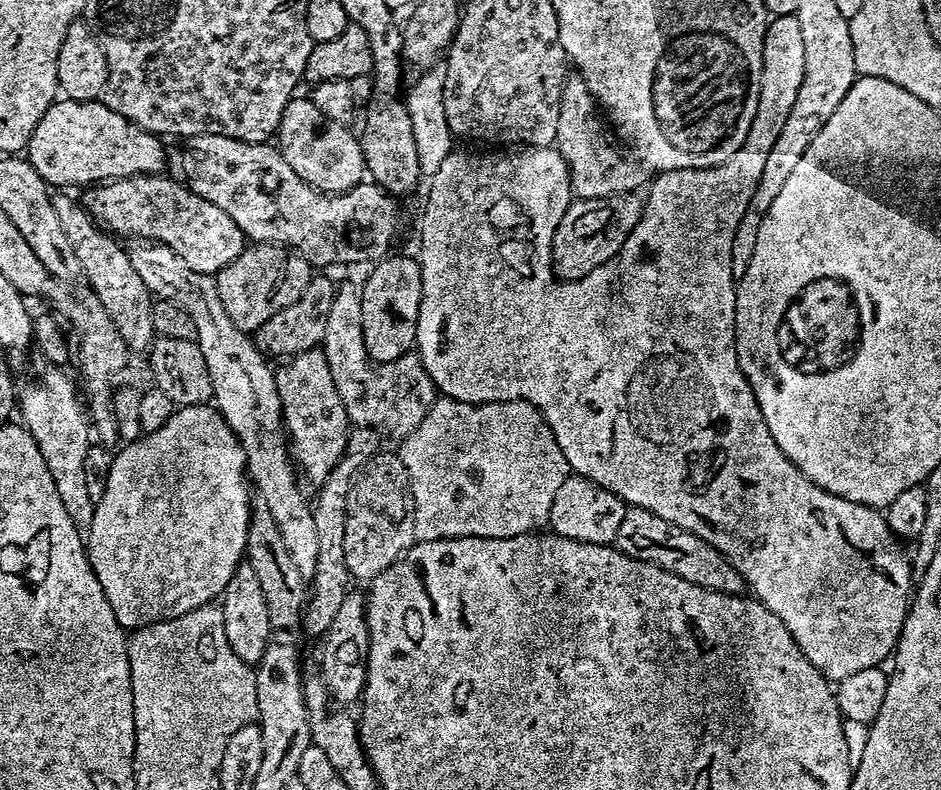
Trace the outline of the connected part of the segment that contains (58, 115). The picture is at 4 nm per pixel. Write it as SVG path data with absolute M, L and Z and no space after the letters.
M57 99L34 126L26 159L53 189L68 190L71 184L95 186L131 176L163 173L165 141L122 118L100 100Z

